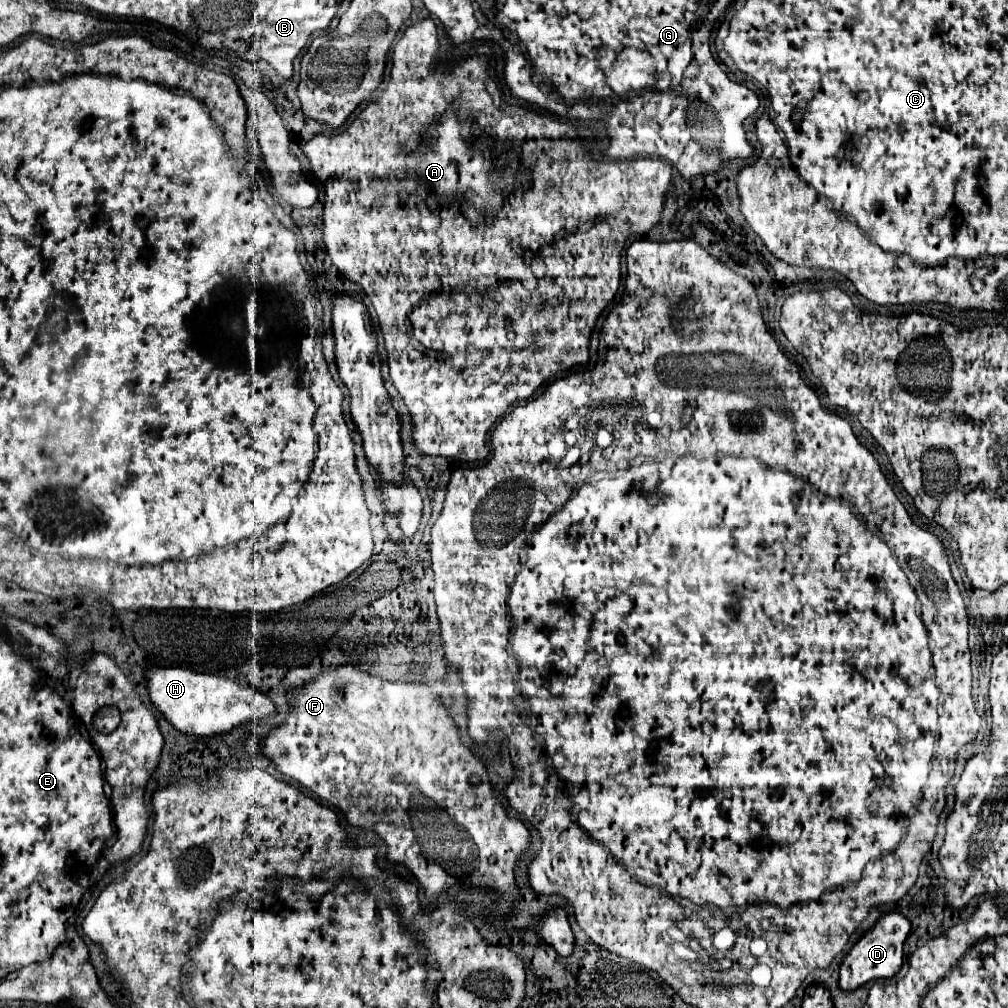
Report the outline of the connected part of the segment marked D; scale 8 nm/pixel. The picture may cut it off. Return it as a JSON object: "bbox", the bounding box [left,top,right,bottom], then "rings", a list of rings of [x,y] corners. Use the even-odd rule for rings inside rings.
{"bbox":[839,913,911,991],"rings":[[[887,913],[883,915],[849,951],[849,955],[845,957],[843,965],[841,965],[841,979],[839,985],[845,991],[853,991],[857,987],[861,987],[867,981],[873,979],[887,979],[893,977],[901,965],[903,965],[903,943],[909,937],[911,931],[911,923],[907,917],[903,915],[895,915],[895,913]]]}

